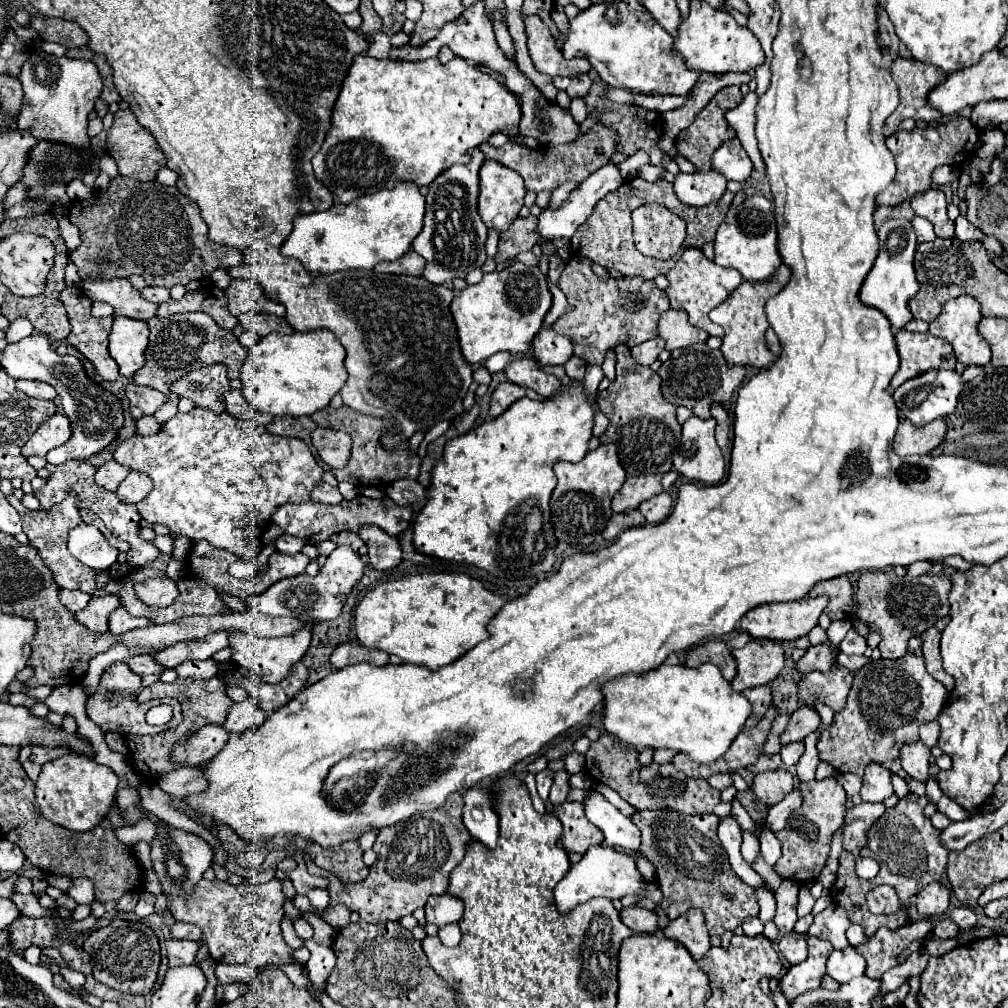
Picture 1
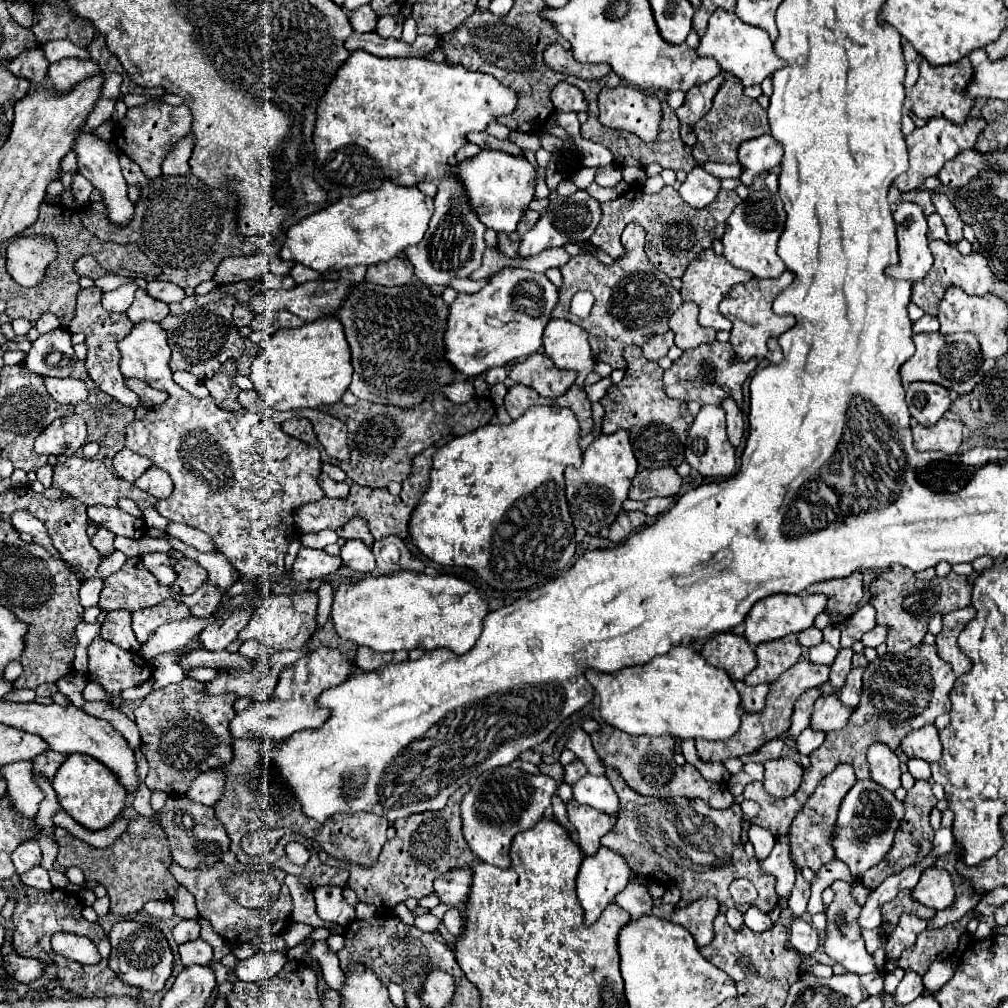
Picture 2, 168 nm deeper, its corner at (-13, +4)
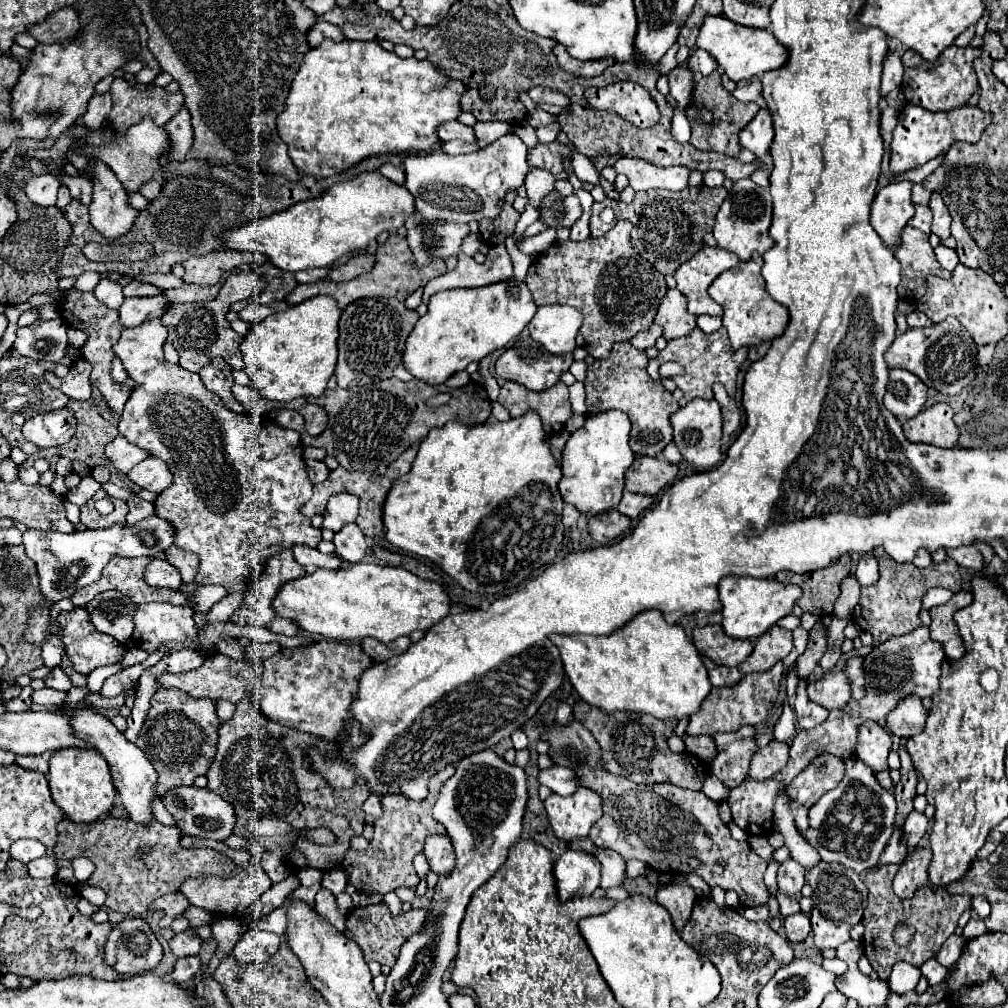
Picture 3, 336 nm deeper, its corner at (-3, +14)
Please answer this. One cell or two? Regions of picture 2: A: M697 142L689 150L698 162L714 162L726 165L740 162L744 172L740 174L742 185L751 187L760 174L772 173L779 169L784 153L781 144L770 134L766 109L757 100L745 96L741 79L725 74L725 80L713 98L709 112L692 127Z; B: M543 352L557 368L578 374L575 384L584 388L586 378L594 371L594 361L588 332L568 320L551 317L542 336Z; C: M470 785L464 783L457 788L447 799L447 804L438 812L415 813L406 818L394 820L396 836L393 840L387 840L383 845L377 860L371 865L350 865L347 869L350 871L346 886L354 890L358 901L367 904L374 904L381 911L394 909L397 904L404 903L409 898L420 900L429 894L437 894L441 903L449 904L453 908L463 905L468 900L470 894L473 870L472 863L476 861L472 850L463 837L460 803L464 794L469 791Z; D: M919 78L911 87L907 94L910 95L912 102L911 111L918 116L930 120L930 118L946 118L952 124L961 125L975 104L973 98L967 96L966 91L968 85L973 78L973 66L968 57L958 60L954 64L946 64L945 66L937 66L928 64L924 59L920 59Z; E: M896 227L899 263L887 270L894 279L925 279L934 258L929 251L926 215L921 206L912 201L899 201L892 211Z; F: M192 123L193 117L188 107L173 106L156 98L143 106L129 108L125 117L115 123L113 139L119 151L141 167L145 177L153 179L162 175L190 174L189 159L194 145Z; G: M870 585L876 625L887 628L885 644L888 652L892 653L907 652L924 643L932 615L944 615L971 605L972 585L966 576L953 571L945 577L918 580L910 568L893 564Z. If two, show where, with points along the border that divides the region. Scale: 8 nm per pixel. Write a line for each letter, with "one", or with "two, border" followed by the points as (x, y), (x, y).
A: two, border (769, 133), (765, 132), (757, 137), (743, 141), (737, 148), (738, 160)
B: one
C: two, border (471, 865), (451, 867), (441, 873), (433, 881), (434, 891)
D: one
E: one
F: two, border (190, 133), (183, 136), (165, 154), (160, 163), (162, 174)
G: one

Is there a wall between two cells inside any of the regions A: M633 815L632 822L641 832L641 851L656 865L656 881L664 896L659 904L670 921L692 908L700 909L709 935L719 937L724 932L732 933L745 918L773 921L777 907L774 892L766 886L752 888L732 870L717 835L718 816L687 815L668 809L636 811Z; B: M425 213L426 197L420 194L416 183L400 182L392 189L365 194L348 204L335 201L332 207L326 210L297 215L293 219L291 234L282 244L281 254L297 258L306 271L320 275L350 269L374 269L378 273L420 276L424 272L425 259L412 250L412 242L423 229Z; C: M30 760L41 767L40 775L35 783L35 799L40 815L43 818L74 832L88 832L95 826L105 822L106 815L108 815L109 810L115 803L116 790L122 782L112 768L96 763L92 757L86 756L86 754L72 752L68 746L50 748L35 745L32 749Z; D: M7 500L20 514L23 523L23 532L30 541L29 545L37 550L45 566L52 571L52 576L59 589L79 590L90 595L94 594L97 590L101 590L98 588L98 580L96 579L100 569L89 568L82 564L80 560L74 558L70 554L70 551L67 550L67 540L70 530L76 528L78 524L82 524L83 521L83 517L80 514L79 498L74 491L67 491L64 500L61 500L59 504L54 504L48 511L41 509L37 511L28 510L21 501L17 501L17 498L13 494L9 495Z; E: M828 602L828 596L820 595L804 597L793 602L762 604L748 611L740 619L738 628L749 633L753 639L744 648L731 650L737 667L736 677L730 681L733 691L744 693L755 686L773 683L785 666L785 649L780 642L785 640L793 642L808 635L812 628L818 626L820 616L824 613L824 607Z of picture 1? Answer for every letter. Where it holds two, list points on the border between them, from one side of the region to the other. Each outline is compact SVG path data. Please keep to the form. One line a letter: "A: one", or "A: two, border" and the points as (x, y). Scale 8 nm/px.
A: two, border (755, 889), (754, 896), (758, 905), (758, 916)
B: two, border (411, 249), (398, 258), (379, 262), (374, 268)
C: two, border (71, 751), (55, 758), (40, 766)
D: one
E: two, border (753, 639), (770, 638), (780, 641)

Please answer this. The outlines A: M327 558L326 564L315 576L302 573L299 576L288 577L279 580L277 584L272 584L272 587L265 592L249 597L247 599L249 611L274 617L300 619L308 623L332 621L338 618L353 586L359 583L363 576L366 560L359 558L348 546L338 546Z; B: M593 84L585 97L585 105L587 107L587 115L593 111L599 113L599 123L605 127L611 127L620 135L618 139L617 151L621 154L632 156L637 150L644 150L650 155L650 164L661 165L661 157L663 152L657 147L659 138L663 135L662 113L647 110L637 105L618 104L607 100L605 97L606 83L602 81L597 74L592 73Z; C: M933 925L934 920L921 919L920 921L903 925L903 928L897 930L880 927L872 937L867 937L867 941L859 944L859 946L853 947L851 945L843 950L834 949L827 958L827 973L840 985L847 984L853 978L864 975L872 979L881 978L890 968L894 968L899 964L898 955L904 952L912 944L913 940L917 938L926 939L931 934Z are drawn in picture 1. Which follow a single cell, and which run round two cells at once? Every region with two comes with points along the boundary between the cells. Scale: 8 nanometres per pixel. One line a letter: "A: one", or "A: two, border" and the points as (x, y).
A: one
B: one
C: two, border (855, 947), (866, 962), (865, 975)

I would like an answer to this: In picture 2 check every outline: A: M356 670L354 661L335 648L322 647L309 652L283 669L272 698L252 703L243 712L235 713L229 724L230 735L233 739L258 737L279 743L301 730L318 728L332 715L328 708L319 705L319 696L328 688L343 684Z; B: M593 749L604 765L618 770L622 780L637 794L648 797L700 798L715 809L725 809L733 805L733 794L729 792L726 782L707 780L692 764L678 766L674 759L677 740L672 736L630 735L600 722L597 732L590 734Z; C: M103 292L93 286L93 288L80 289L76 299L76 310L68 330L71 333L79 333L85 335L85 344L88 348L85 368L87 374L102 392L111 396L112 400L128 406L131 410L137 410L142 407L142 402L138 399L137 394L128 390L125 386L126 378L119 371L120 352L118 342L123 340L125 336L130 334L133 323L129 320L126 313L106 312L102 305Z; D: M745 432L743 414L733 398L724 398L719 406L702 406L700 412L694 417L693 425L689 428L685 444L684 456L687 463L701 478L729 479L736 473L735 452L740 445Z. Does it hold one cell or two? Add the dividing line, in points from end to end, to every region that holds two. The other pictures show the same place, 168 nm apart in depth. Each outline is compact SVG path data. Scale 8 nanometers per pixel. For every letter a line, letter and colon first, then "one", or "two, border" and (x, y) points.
A: one
B: one
C: one
D: two, border (720, 405), (725, 413), (726, 436), (735, 447)

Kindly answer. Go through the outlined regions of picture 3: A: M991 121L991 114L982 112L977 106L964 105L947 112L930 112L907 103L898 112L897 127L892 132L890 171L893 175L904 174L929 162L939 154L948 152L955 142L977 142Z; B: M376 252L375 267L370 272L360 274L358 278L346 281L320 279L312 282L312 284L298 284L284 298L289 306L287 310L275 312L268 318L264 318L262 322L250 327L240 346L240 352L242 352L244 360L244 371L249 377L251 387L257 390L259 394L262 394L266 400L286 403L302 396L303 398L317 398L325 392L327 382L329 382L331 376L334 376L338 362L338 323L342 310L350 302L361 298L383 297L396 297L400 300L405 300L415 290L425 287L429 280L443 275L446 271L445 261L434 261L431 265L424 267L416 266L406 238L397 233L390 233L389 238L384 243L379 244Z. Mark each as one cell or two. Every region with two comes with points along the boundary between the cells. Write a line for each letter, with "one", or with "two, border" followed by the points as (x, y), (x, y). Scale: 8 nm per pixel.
A: one
B: two, border (289, 307), (315, 295), (325, 294), (336, 302), (341, 311)

